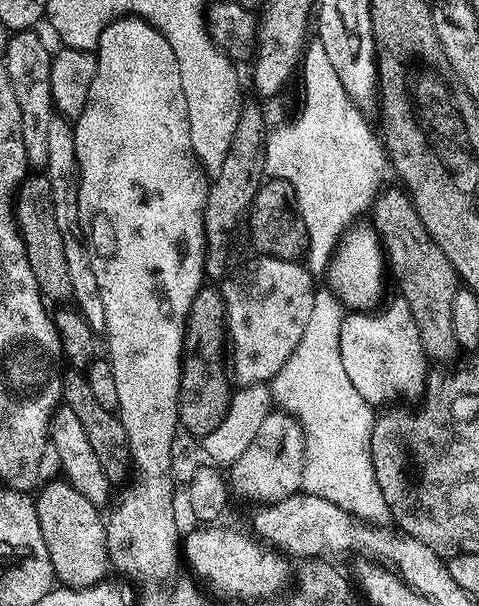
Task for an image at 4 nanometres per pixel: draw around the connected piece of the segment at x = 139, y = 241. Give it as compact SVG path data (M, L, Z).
M119 17L106 28L99 36L97 41L97 67L95 68L95 80L91 80L91 88L87 92L87 104L83 108L83 112L73 122L73 135L75 136L75 156L79 160L79 220L81 221L81 230L85 233L85 240L89 243L89 249L93 255L93 267L95 268L95 281L99 284L99 296L103 296L103 312L107 312L107 324L103 331L104 337L109 337L109 351L107 357L113 375L115 376L115 388L117 389L117 408L116 413L119 415L123 428L127 432L127 440L129 441L129 457L131 459L131 477L128 479L125 491L117 498L117 503L113 506L113 511L107 514L107 521L105 523L105 531L107 532L107 548L109 549L109 560L114 571L122 570L123 573L135 578L139 585L150 586L153 590L161 590L164 586L169 586L173 582L173 577L177 574L177 565L182 565L183 562L183 530L177 527L177 510L173 507L173 488L175 488L175 481L171 472L171 444L172 438L176 436L179 431L179 423L177 421L177 397L179 396L179 388L181 387L181 360L185 348L185 319L189 317L189 309L193 303L193 298L197 295L198 290L203 285L203 279L206 277L205 273L205 201L207 200L207 192L209 191L210 179L205 173L205 169L198 162L197 157L193 155L193 148L191 146L191 132L189 131L189 117L187 116L187 104L183 96L183 84L179 80L179 66L177 64L177 57L175 56L171 44L162 36L160 31L156 29L150 22L146 22L144 18L134 17L132 20L126 20L124 17Z

